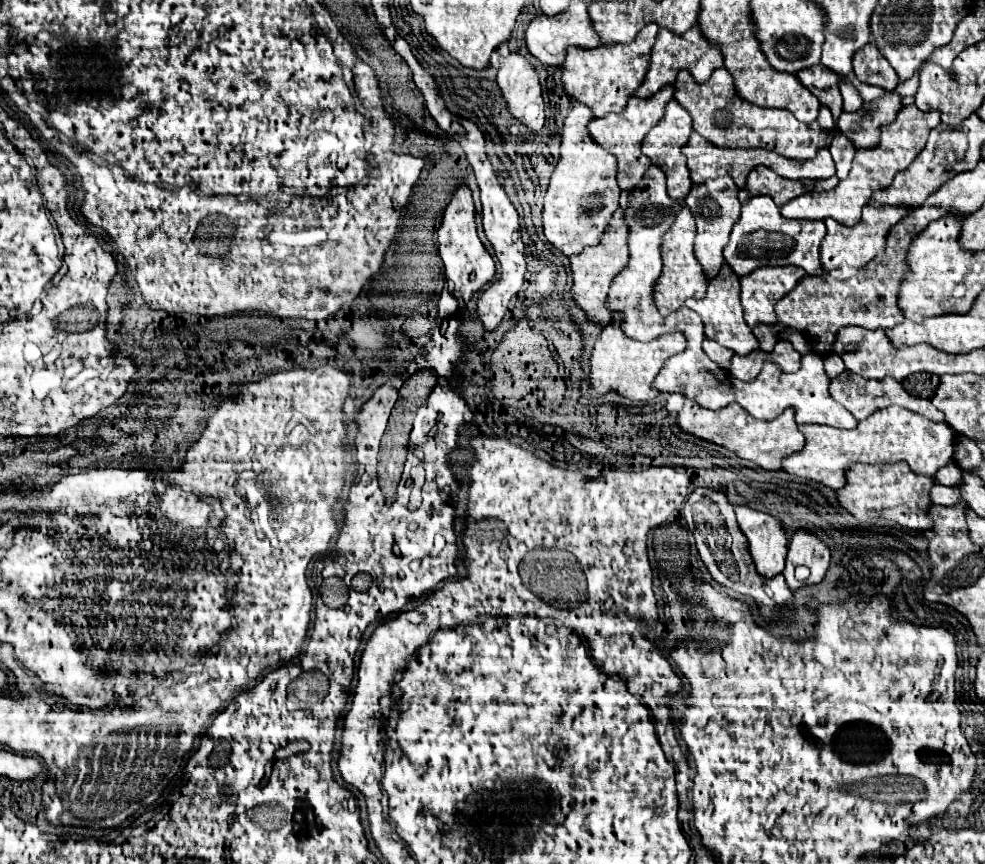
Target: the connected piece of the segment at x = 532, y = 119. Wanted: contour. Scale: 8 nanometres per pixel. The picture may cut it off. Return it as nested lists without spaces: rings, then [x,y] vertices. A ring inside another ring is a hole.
[[[510,54],[500,62],[496,82],[502,90],[506,110],[532,134],[544,128],[544,100],[538,72],[520,54]]]

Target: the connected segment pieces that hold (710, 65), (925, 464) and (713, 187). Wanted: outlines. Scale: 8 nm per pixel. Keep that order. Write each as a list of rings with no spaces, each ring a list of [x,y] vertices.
[[[698,26],[690,28],[686,34],[678,36],[678,34],[672,34],[670,30],[666,28],[660,28],[658,30],[658,36],[656,36],[656,42],[652,46],[652,52],[650,52],[650,68],[640,84],[640,88],[634,92],[638,98],[650,98],[654,96],[658,90],[666,88],[666,86],[672,86],[674,84],[674,78],[676,74],[682,70],[688,70],[692,74],[692,78],[696,80],[696,84],[704,84],[710,74],[722,66],[722,54],[718,48],[706,44],[706,38],[702,38],[702,32],[698,30]]]
[[[888,406],[862,420],[854,430],[838,430],[830,426],[802,426],[800,432],[806,444],[800,452],[782,460],[780,470],[820,482],[832,490],[840,490],[844,480],[844,470],[848,464],[896,464],[906,460],[910,470],[920,476],[934,476],[940,466],[946,466],[954,454],[954,434],[946,422],[928,420],[916,412],[902,406]]]
[[[730,176],[714,178],[714,182],[706,182],[706,186],[692,186],[684,204],[690,208],[690,212],[696,220],[696,240],[694,240],[696,260],[700,262],[706,278],[712,280],[718,276],[718,272],[724,264],[722,250],[724,250],[728,236],[730,236],[730,230],[740,214],[742,204],[738,202],[738,188]]]

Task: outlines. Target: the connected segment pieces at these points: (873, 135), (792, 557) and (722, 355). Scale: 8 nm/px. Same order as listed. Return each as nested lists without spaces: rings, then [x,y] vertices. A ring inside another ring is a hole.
[[[892,90],[866,102],[858,112],[840,114],[836,128],[854,144],[856,150],[872,150],[880,144],[882,126],[890,124],[902,110],[902,96]]]
[[[798,530],[788,546],[786,568],[782,574],[786,578],[788,588],[798,590],[800,586],[796,586],[796,578],[794,578],[796,566],[808,566],[808,570],[810,570],[810,576],[806,580],[806,586],[808,586],[808,584],[822,582],[822,578],[828,570],[828,564],[830,564],[830,550],[826,548],[826,544],[818,536],[806,532],[806,530]]]
[[[704,340],[704,344],[702,344],[702,350],[708,354],[708,358],[712,360],[712,362],[716,362],[722,370],[726,370],[726,372],[730,372],[730,350],[728,348],[724,348],[724,346],[720,346],[718,342],[714,342],[714,340]]]

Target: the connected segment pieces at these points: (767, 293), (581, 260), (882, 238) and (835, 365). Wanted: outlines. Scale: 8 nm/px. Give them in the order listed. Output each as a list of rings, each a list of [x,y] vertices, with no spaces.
[[[766,266],[740,278],[740,300],[748,326],[774,322],[774,302],[786,296],[806,270],[798,266]]]
[[[622,192],[620,198],[620,210],[614,212],[614,216],[610,218],[604,234],[600,236],[600,242],[596,246],[586,248],[582,254],[570,258],[570,270],[572,270],[572,280],[574,286],[570,290],[572,300],[576,302],[576,306],[586,314],[586,318],[594,324],[606,326],[612,320],[612,314],[604,308],[606,302],[606,294],[610,290],[610,282],[614,280],[614,276],[618,274],[618,270],[622,270],[622,266],[626,266],[628,262],[628,250],[626,250],[626,222],[622,222],[620,214],[626,208],[626,198],[630,196],[630,192]]]
[[[866,206],[862,212],[862,218],[856,226],[838,226],[838,222],[834,222],[832,218],[826,218],[826,236],[820,244],[820,268],[824,272],[830,270],[838,270],[842,264],[848,266],[856,266],[862,268],[866,266],[874,256],[878,256],[880,252],[884,252],[884,244],[886,244],[886,234],[888,230],[900,222],[900,218],[906,214],[908,210],[898,210],[898,206]]]
[[[838,354],[826,356],[826,358],[824,358],[824,366],[826,366],[828,378],[836,378],[836,376],[842,374],[842,370],[844,370],[844,362],[842,362],[842,358],[838,358]]]

